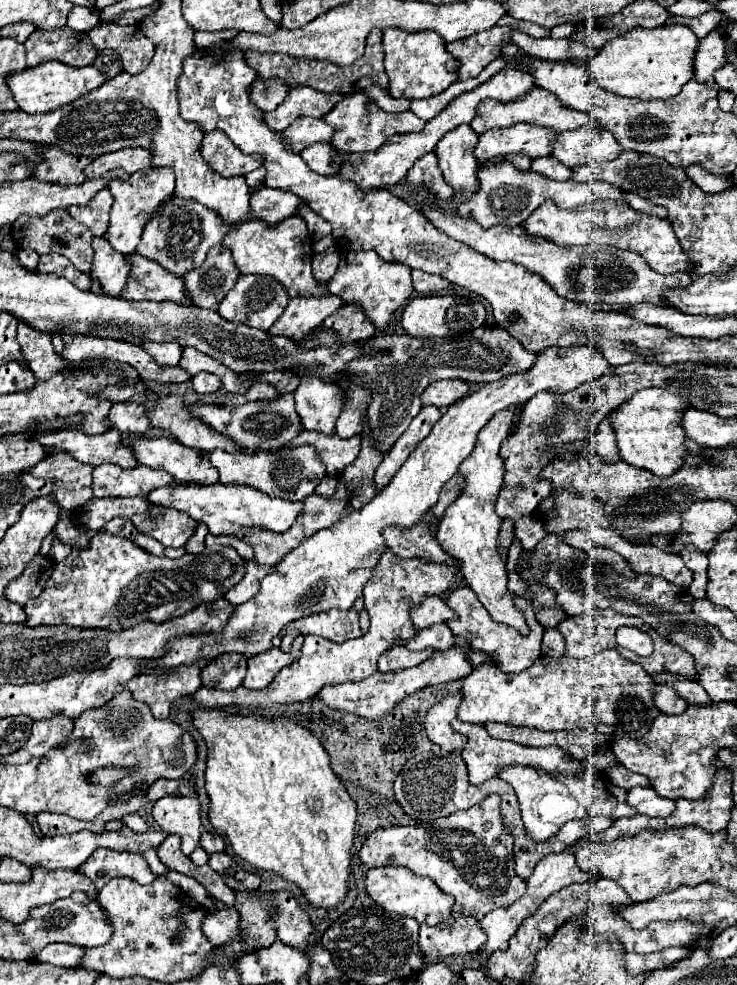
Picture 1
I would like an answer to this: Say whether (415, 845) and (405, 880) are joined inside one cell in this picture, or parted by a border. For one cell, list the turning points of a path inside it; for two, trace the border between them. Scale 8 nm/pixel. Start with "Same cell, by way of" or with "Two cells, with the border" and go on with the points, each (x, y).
Two cells, with the border (369, 869), (386, 866), (406, 867), (421, 878), (432, 879), (442, 892), (449, 894), (449, 897), (453, 897), (453, 913)

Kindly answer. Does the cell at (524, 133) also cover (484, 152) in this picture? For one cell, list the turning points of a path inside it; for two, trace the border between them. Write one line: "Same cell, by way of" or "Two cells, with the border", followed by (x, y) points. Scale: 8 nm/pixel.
Same cell, by way of (504, 149)

